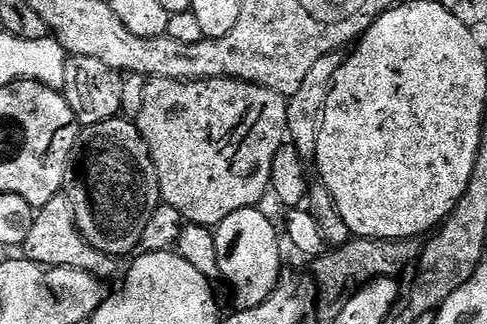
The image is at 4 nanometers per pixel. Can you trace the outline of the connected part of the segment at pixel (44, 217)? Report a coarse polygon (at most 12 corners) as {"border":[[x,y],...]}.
{"border":[[65,194],[35,213],[26,259],[107,282],[120,261],[81,234]]}

